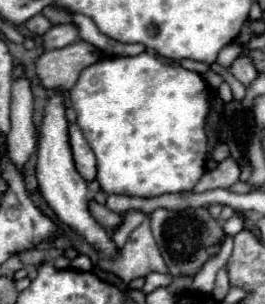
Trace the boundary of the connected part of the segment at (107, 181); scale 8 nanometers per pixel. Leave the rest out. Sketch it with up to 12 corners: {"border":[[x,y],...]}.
{"border":[[148,52],[70,90],[106,194],[204,176],[208,84]]}

